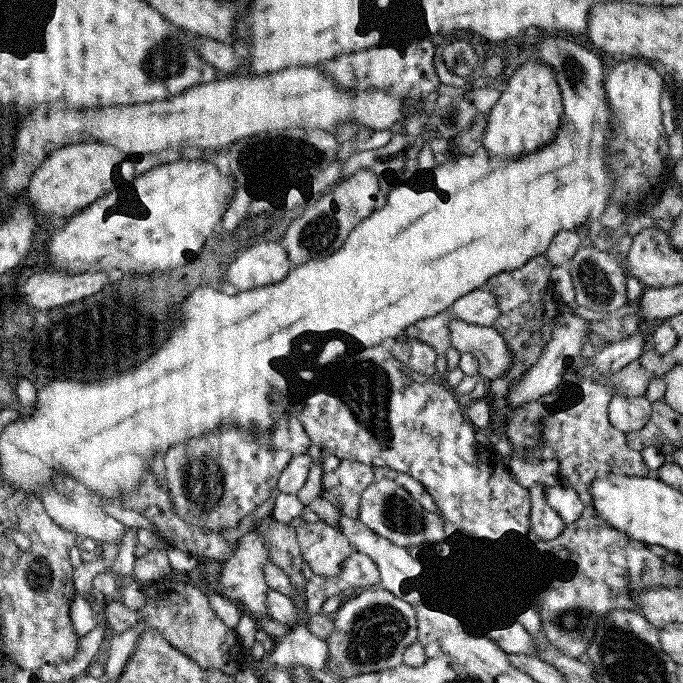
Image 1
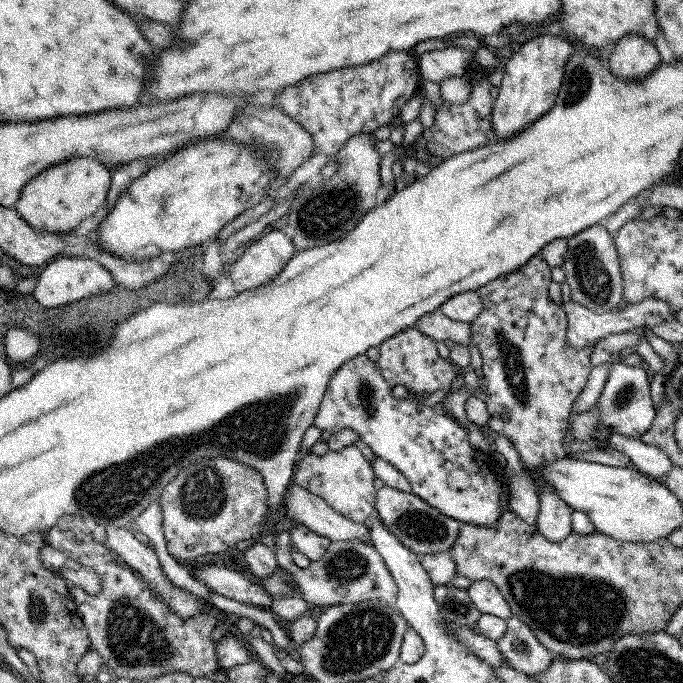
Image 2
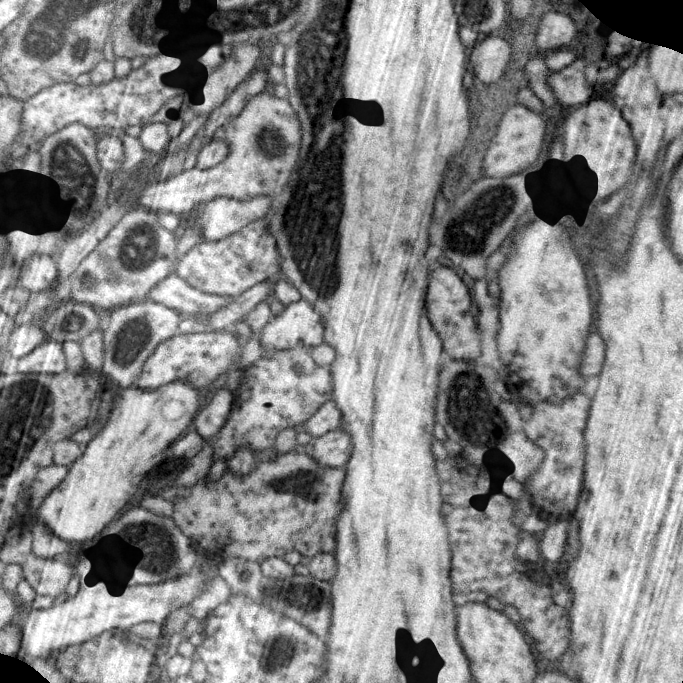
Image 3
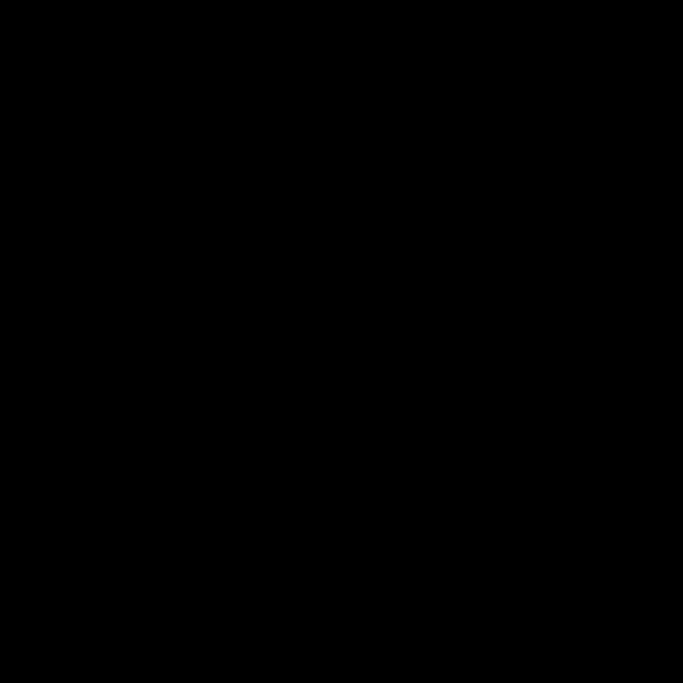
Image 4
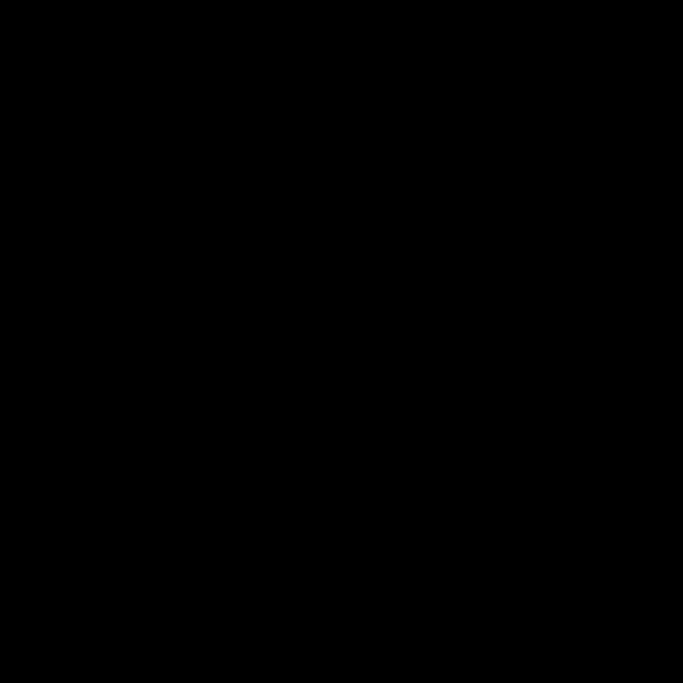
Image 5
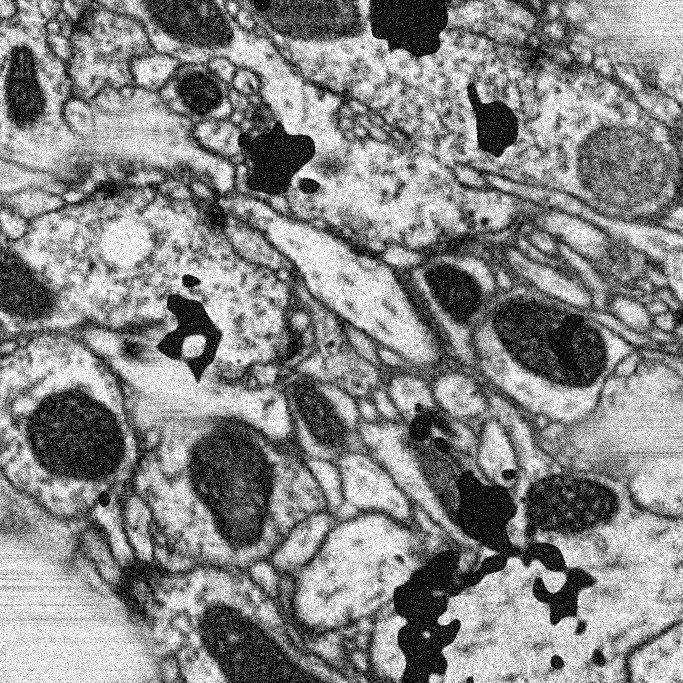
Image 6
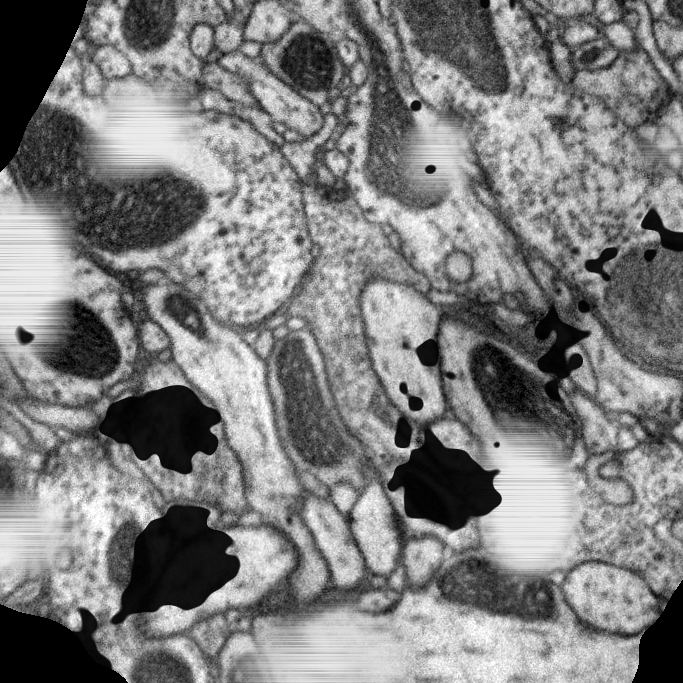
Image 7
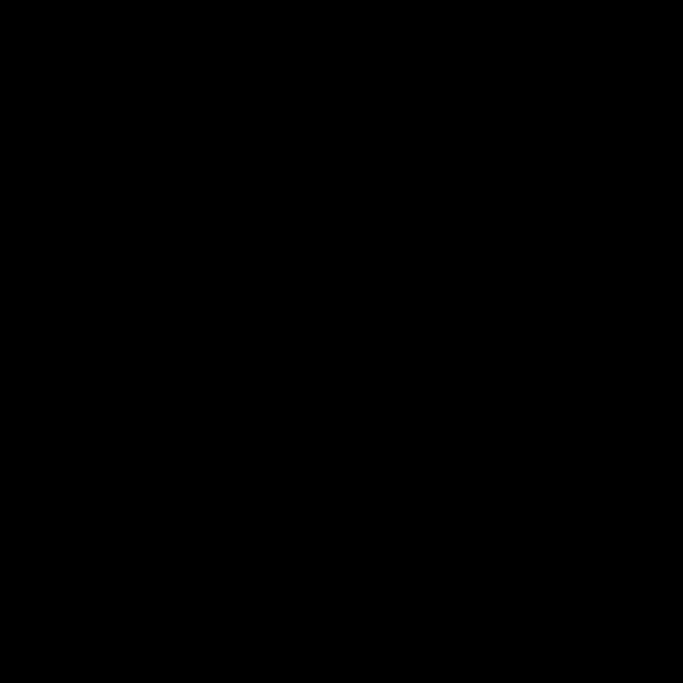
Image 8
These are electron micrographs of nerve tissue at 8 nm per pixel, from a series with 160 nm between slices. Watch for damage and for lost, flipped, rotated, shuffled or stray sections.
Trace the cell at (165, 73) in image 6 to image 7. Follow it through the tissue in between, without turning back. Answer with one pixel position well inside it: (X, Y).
(269, 20)

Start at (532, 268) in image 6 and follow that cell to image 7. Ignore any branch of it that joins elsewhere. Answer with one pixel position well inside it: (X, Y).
(601, 433)

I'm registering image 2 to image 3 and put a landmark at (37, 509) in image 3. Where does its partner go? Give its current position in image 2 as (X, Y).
(633, 531)

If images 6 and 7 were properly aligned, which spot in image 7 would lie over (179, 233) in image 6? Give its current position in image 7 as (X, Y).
(244, 179)

